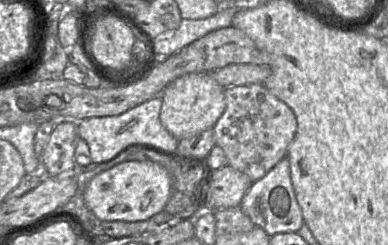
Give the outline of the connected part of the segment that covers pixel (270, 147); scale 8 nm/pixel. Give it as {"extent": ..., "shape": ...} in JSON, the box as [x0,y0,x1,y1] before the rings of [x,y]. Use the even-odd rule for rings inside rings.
{"extent":[212,85,296,182],"shape":[[[263,85],[225,88],[224,95],[225,111],[212,128],[215,145],[223,149],[229,166],[245,173],[255,182],[286,156],[288,146],[296,134],[296,117],[290,107]]]}

